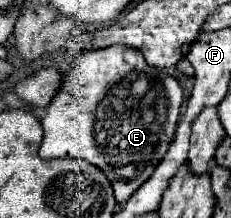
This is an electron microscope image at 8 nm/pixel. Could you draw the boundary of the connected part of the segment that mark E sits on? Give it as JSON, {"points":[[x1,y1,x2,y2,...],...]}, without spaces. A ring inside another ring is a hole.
{"points":[[122,44,100,50,84,50,76,58,72,70,62,74,62,86,46,108,46,116,42,118,44,140,38,154,42,158,80,158,98,166,112,182,116,200,124,202,134,190,138,190,138,186,142,186,142,182,146,182,146,178,150,178,154,166,158,166,158,162,164,158,174,138,174,128,182,102,184,94,176,78,170,76,166,70,154,70,152,66,148,66,140,50],[142,74,148,78,150,88,148,92,138,94,134,92,134,84,140,80]]}

